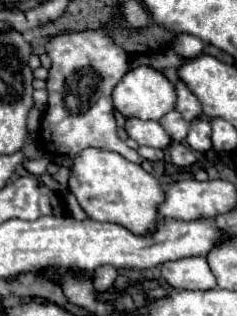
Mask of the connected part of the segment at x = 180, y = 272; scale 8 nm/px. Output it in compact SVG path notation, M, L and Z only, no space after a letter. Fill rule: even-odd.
M187 257L161 265L161 277L177 289L213 289L217 287L205 257Z

